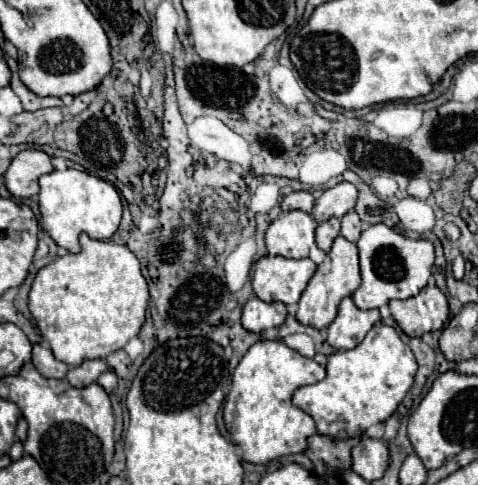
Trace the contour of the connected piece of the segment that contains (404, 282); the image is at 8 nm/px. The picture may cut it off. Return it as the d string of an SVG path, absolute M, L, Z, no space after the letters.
M384 223L370 225L362 231L358 243L362 285L354 291L352 301L358 309L378 309L390 299L408 299L420 293L428 283L434 265L434 247L428 239L408 239Z

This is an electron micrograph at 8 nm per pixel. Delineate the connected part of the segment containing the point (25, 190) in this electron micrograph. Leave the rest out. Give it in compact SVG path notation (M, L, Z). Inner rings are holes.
M24 149L12 159L4 175L4 183L14 197L28 199L38 195L38 177L52 171L54 167L50 163L50 157L44 151Z

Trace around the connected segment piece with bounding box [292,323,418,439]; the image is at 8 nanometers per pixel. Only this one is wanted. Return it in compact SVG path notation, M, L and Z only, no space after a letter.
M376 323L364 341L350 351L336 351L328 357L326 379L298 387L292 403L308 413L320 435L332 439L360 437L370 425L384 423L410 391L416 375L416 359L398 331L384 323Z

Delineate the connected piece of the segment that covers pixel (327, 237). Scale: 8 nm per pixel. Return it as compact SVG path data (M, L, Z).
M332 217L324 223L320 223L316 227L316 245L318 245L318 249L328 253L330 247L332 247L332 241L338 237L338 233L340 233L340 219Z

